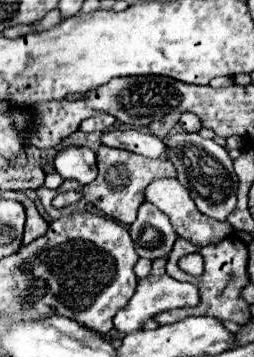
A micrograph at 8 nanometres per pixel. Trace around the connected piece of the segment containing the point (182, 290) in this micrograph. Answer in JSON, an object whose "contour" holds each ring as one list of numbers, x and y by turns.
{"contour":[[167,258,163,260,153,260,153,274,145,280,139,280,137,290,133,294,133,298,127,302,127,306,123,306,115,318,115,330,119,330,121,334,129,334,141,328,141,324,149,318,153,318,157,312,165,312,165,310,173,310,173,308,189,308,189,306,197,306,199,304,199,290,193,284,187,282,177,282,173,278,169,278,165,272,165,264]]}

